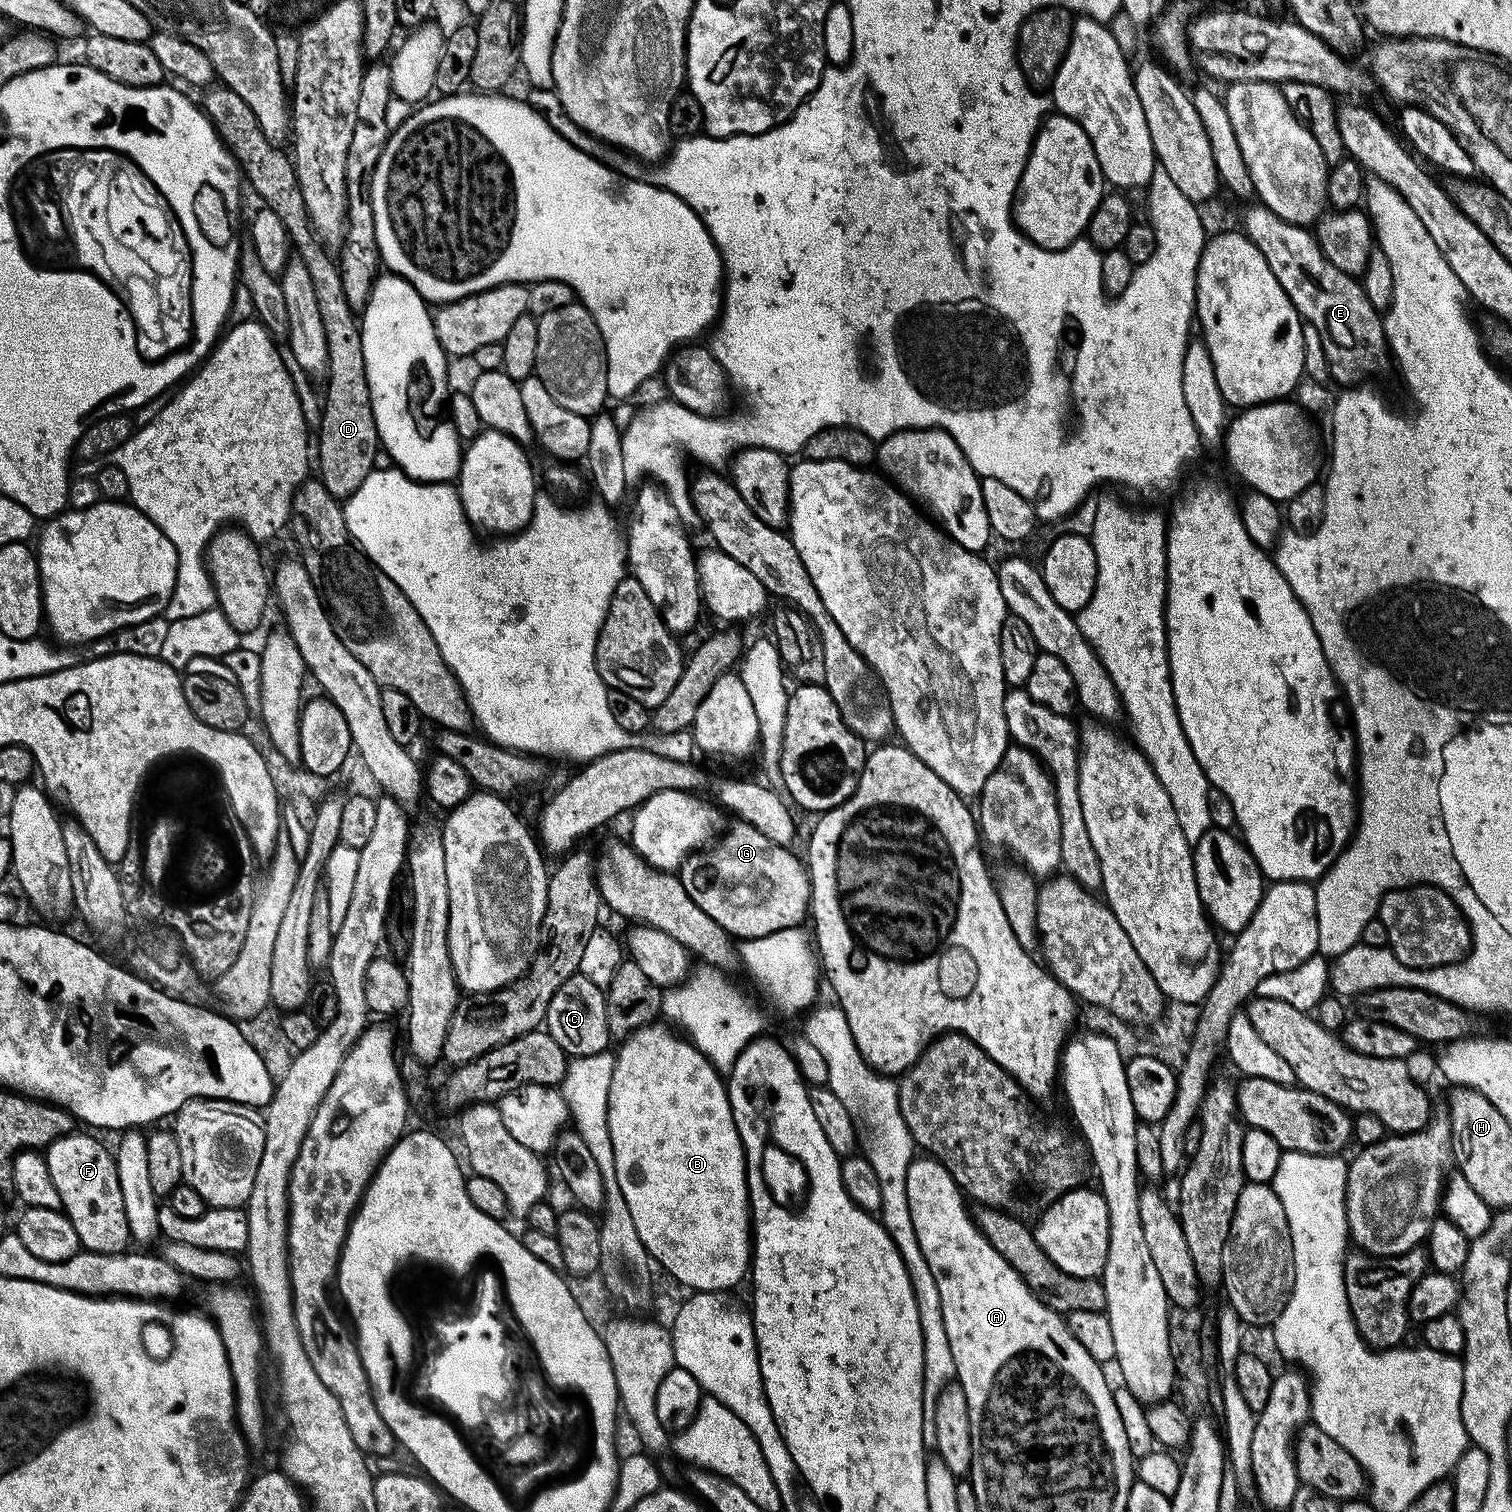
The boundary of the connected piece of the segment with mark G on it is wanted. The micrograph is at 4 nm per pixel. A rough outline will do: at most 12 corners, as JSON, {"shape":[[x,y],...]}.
{"shape":[[743,822],[693,852],[686,894],[729,936],[800,928],[812,883]]}

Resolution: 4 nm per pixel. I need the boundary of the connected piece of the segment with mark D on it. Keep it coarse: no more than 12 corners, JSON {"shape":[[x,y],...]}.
{"shape":[[207,87],[201,109],[314,282],[328,393],[319,480],[343,502],[381,451],[362,334],[316,238],[295,163],[250,106]]}

